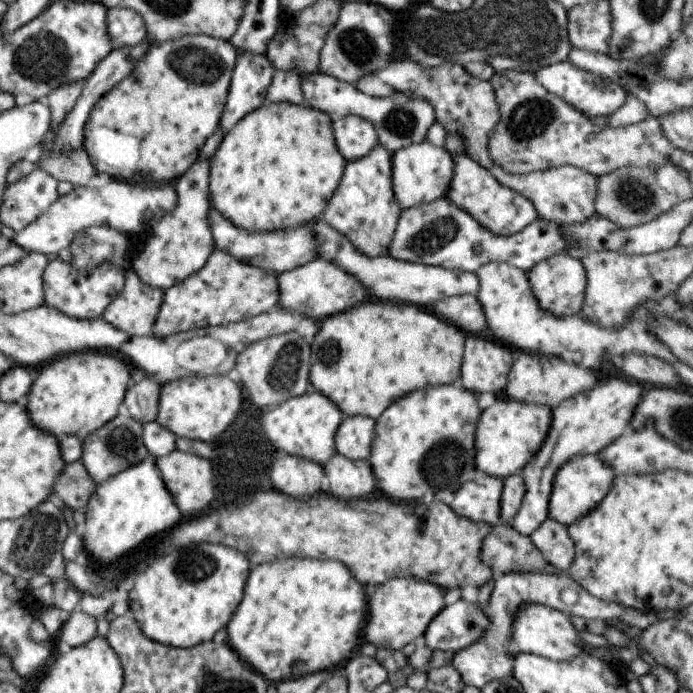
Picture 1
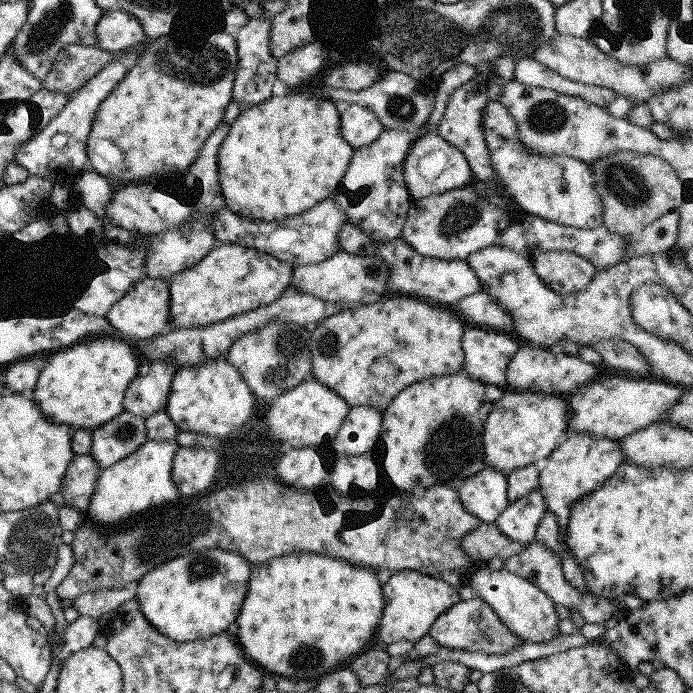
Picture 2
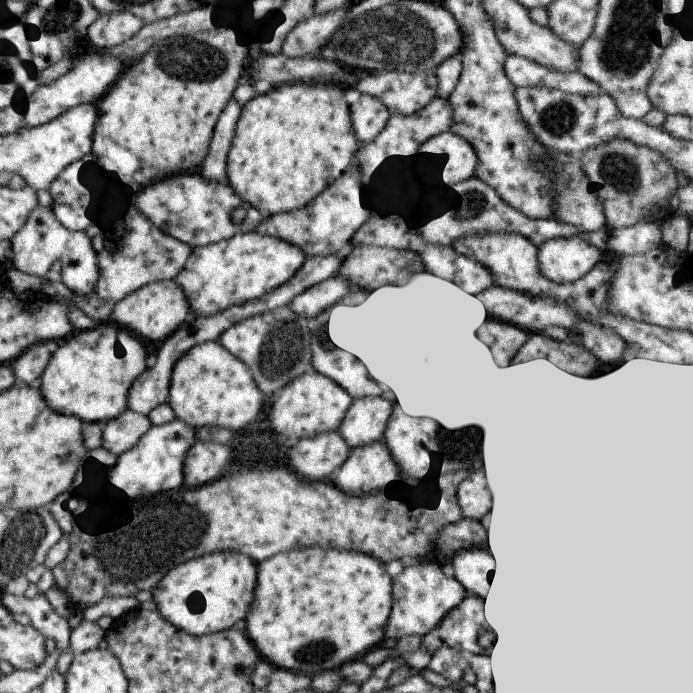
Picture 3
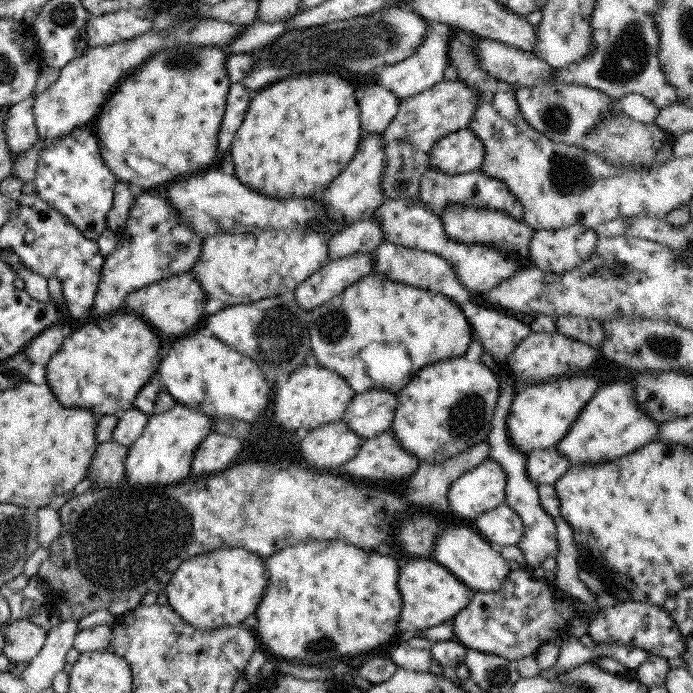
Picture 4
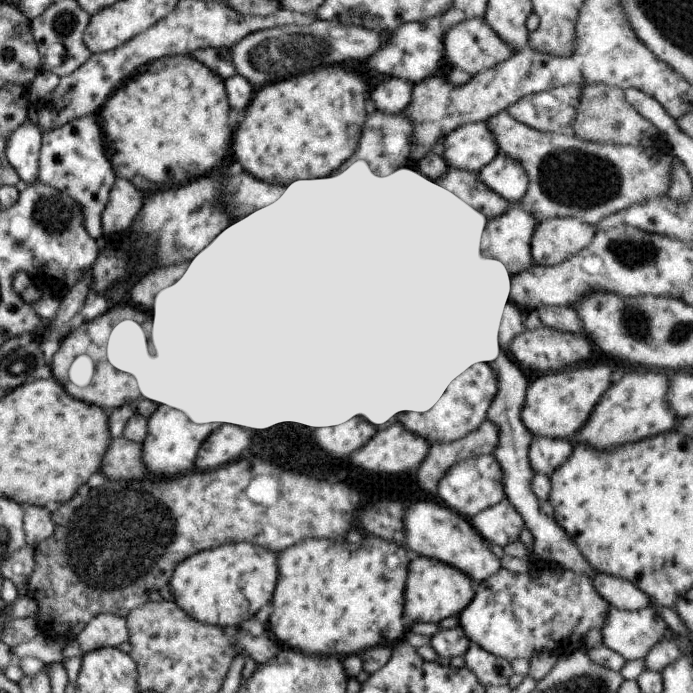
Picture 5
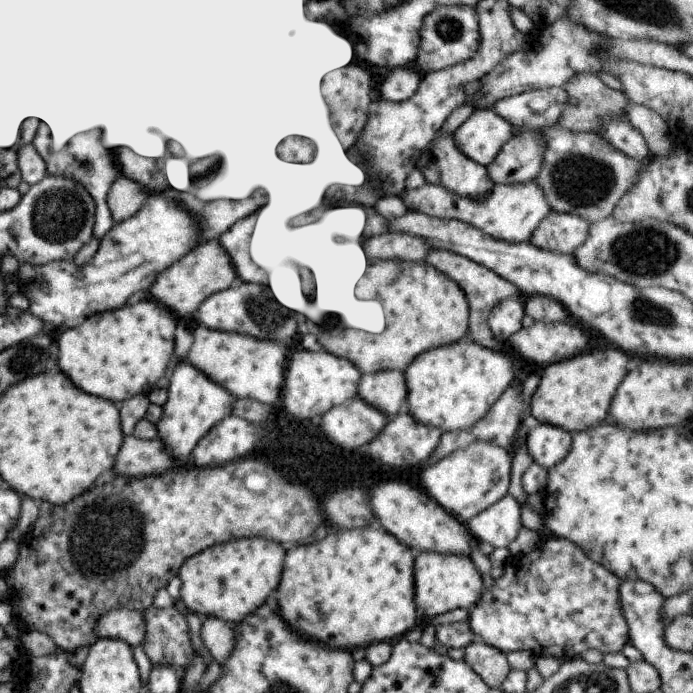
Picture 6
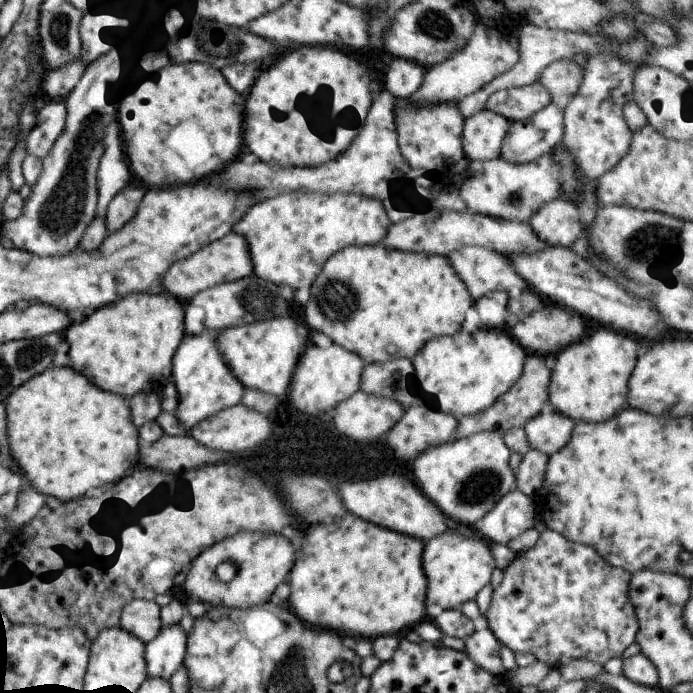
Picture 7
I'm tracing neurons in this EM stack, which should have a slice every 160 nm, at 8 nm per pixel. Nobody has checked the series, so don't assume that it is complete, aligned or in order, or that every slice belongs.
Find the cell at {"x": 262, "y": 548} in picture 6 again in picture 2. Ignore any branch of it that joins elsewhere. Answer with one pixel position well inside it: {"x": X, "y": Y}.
{"x": 199, "y": 595}

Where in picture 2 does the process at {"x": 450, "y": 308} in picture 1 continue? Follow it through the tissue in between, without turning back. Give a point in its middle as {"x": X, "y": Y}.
{"x": 480, "y": 310}

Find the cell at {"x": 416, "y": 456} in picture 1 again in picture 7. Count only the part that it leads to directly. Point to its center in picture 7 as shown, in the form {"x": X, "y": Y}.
{"x": 461, "y": 376}

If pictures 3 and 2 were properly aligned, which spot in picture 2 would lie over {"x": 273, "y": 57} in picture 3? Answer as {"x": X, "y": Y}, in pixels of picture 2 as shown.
{"x": 273, "y": 57}

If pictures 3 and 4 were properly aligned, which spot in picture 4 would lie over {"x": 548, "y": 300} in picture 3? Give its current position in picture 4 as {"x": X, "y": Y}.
{"x": 548, "y": 300}

